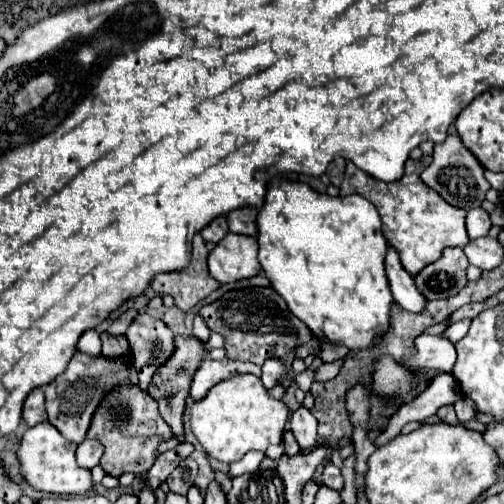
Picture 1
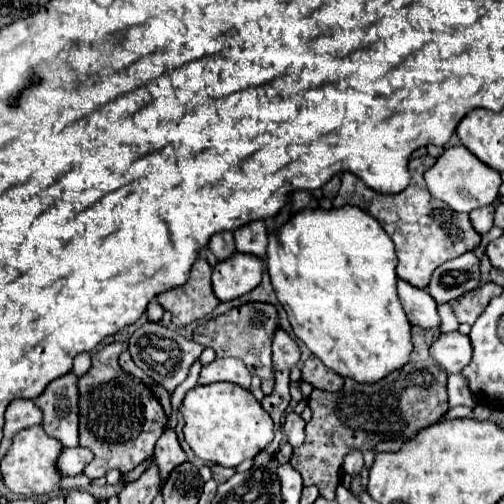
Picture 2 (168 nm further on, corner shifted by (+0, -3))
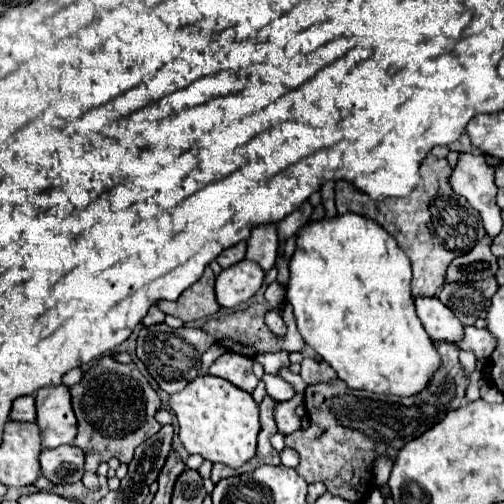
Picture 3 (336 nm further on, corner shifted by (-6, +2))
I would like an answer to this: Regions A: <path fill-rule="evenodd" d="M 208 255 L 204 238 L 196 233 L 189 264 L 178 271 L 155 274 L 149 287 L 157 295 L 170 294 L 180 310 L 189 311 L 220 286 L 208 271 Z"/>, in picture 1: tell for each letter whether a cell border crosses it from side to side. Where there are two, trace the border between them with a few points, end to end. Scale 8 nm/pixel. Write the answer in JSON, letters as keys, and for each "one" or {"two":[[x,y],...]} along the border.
{"A":"one"}

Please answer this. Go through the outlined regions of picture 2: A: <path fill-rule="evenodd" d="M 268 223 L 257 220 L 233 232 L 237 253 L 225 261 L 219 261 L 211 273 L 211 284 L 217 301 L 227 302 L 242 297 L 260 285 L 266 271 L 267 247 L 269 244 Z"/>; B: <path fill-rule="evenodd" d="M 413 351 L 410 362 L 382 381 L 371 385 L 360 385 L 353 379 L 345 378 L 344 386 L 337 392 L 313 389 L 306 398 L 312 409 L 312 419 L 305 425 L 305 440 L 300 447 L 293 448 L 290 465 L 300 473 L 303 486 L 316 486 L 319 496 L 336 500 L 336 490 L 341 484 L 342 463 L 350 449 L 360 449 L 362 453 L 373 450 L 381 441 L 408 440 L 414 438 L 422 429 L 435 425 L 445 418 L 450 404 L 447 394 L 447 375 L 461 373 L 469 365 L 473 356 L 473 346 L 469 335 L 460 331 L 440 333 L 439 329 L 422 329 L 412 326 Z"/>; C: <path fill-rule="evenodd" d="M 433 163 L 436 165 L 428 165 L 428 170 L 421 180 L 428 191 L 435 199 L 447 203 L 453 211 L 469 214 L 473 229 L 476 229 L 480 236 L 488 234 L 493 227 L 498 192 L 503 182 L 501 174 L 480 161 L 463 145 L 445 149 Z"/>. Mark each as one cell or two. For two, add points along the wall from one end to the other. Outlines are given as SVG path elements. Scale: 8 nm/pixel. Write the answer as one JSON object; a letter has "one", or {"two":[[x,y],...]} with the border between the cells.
{"A":{"two":[[237,252],[254,254],[264,262]]},"B":{"two":[[440,333],[428,350],[430,356],[447,374]]},"C":{"two":[[495,203],[488,203],[474,208],[468,213]]}}

